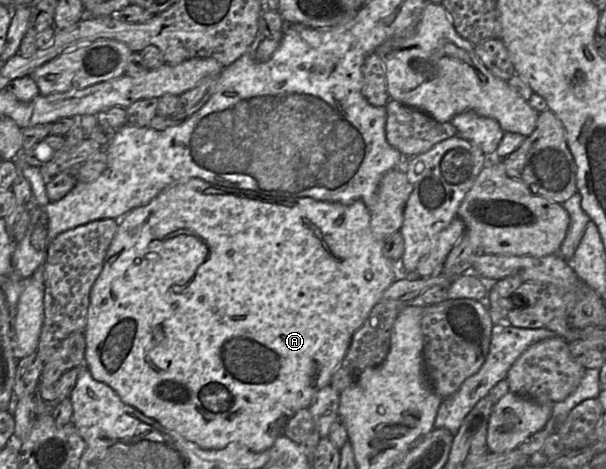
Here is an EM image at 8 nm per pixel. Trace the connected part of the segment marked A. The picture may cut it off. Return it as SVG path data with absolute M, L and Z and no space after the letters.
M197 178L163 190L148 204L131 210L119 220L116 234L108 248L102 270L90 291L90 301L84 329L84 365L87 366L96 381L105 383L112 388L124 403L136 408L145 416L156 420L163 427L177 432L185 439L196 443L203 449L223 449L229 444L234 444L253 452L268 450L273 446L276 439L283 435L285 425L289 418L298 410L308 408L315 394L323 387L330 385L331 377L345 356L354 333L362 326L372 308L383 299L384 291L395 281L395 273L393 270L395 261L384 255L384 241L378 240L373 235L370 227L370 219L371 211L361 200L351 204L341 204L318 201L310 197L277 199L262 196L251 191L218 186Z

